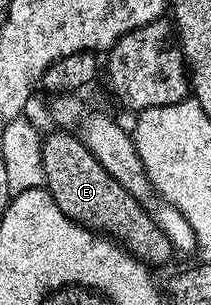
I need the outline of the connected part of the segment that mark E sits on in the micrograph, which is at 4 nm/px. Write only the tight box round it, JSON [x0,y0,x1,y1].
[40,127,173,267]

